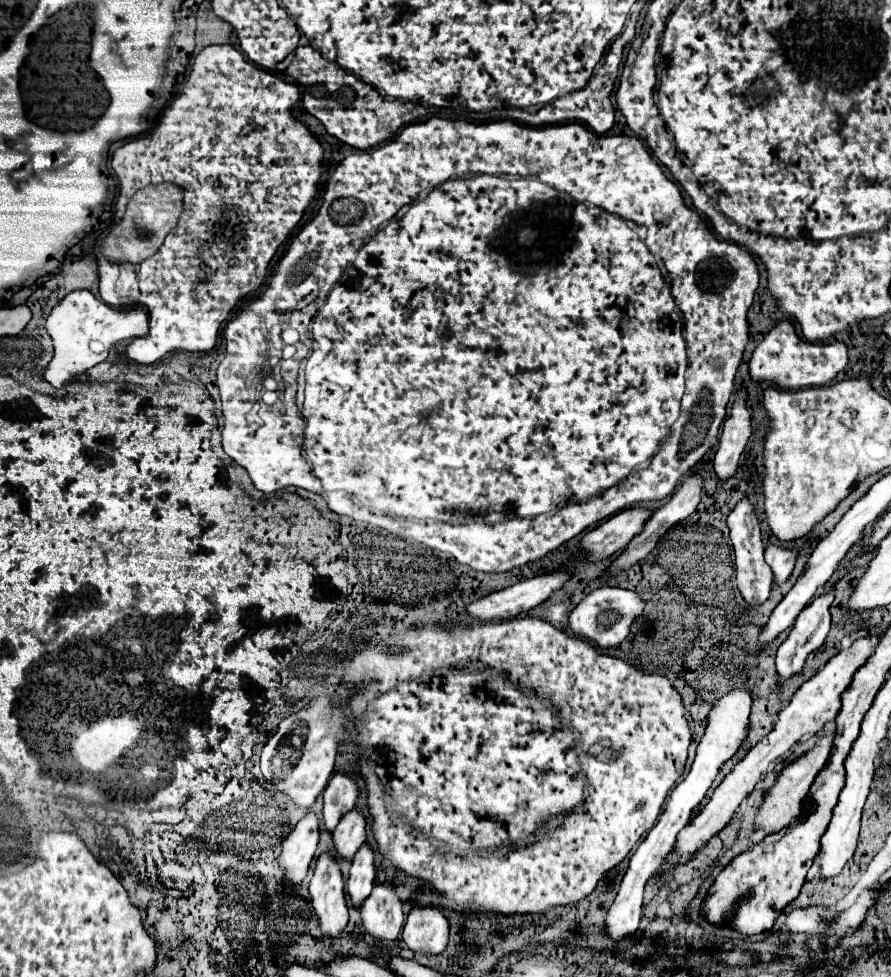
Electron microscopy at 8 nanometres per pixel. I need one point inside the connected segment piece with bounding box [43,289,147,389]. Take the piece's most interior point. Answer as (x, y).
(83, 329)

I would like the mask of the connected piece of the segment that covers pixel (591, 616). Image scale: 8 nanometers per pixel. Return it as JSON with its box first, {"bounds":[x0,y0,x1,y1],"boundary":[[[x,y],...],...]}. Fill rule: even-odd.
{"bounds":[569,587,643,649],"boundary":[[[599,587],[591,591],[569,615],[569,625],[577,635],[583,635],[585,639],[591,639],[597,647],[609,649],[617,647],[629,633],[631,625],[643,617],[643,599],[639,593],[621,589],[621,587]]]}

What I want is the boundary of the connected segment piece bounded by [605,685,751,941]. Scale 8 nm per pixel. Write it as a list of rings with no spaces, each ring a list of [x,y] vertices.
[[[747,685],[731,687],[709,711],[707,727],[705,727],[705,733],[697,745],[697,755],[695,755],[695,761],[693,761],[687,777],[671,791],[671,795],[665,803],[665,811],[661,813],[659,821],[649,831],[649,835],[643,839],[643,843],[637,847],[637,851],[631,855],[629,869],[621,881],[621,889],[605,917],[605,933],[609,935],[609,939],[621,941],[621,939],[627,939],[637,933],[637,929],[641,925],[641,917],[643,917],[641,901],[643,901],[643,887],[645,887],[647,879],[657,871],[659,863],[673,849],[677,833],[689,823],[691,813],[705,799],[707,789],[711,787],[711,783],[717,777],[723,763],[729,761],[737,753],[741,743],[745,741],[745,737],[749,733],[749,713],[751,713],[751,691]]]

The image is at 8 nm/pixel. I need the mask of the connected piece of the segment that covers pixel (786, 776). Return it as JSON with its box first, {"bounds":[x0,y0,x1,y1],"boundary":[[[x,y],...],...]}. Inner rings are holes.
{"bounds":[753,731,835,835],"boundary":[[[821,731],[819,735],[815,735],[811,749],[807,749],[799,757],[791,759],[789,765],[783,767],[783,771],[777,775],[773,787],[765,793],[765,799],[759,807],[759,813],[755,815],[755,823],[753,823],[755,835],[773,835],[773,833],[789,827],[795,821],[803,821],[807,817],[807,813],[815,807],[813,797],[809,795],[809,789],[829,757],[833,735],[835,735],[835,731]]]}

